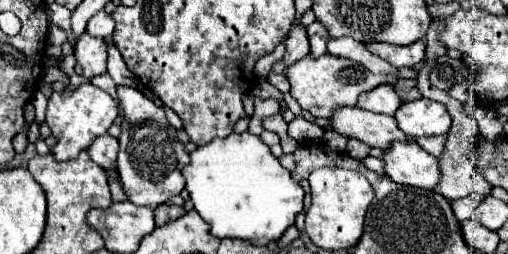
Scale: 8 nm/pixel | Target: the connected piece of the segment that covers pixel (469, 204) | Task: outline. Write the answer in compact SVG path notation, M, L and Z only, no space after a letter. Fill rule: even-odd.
M473 193L473 195L467 195L467 197L463 197L463 199L451 201L451 207L453 207L453 211L455 211L455 217L457 217L459 221L465 221L465 219L473 217L473 211L479 207L479 203L481 203L481 197L477 197L477 195Z

